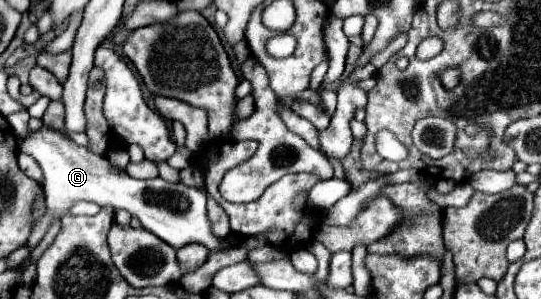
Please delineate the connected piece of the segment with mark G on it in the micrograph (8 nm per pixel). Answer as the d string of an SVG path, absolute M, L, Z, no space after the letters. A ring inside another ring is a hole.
M45 123L41 129L33 131L23 141L19 151L31 155L39 163L45 175L43 191L45 191L47 211L33 227L33 233L27 241L27 245L31 247L35 247L43 239L51 221L63 217L71 209L71 205L75 205L77 201L91 201L91 203L97 203L99 207L129 211L133 217L141 221L141 225L147 231L151 231L153 235L157 235L159 239L163 239L175 249L187 245L189 241L199 241L207 245L207 249L211 251L221 251L221 241L211 233L211 223L207 219L207 209L205 209L207 193L201 189L191 189L181 183L169 183L169 181L163 181L161 177L147 179L147 181L135 179L125 171L117 171L107 161L107 157L93 155L85 147L73 143L63 131L51 129Z

